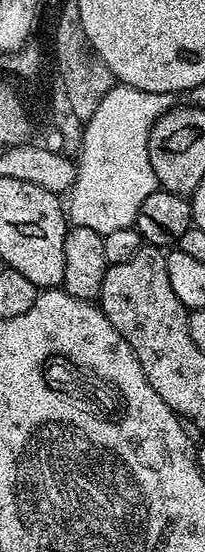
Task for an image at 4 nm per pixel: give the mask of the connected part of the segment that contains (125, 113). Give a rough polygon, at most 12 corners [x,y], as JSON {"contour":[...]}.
{"contour":[[123,84],[83,123],[72,226],[135,223],[173,95]]}

